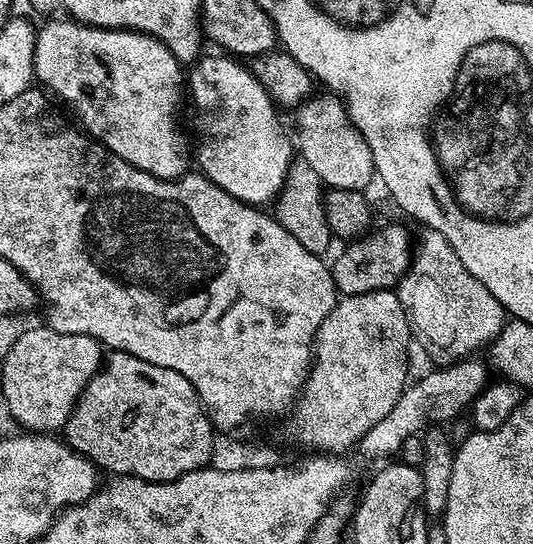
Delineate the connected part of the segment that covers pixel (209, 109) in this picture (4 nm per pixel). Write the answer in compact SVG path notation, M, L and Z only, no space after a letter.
M215 52L199 61L187 71L186 86L192 89L192 106L196 109L196 134L200 139L194 142L194 162L199 173L209 178L232 198L248 203L249 206L264 208L275 203L294 161L294 138L280 119L281 111L266 88L243 61L223 53Z

